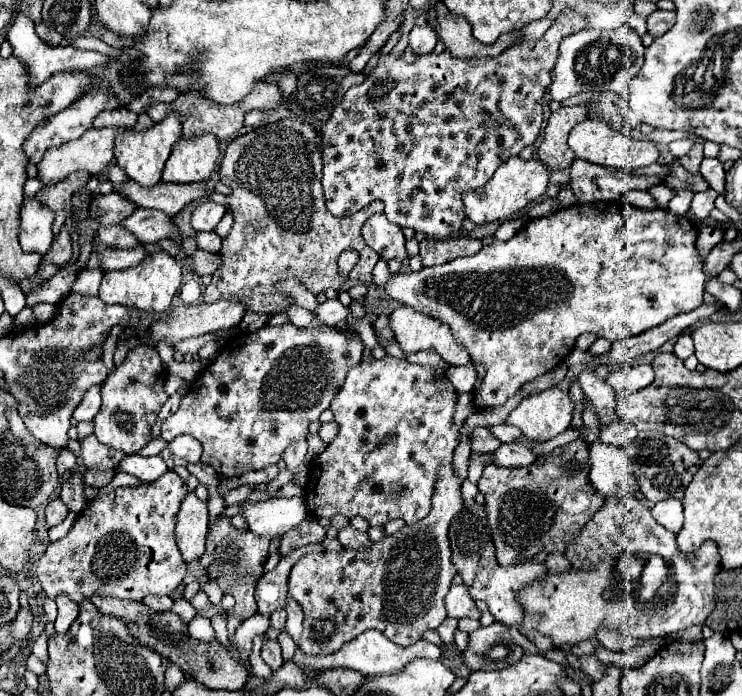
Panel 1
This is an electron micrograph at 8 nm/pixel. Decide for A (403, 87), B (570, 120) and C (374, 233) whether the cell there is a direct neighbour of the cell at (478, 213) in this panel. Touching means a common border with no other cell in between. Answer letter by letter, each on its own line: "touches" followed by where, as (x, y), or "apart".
A: touches (483, 184)
B: touches (543, 163)
C: apart

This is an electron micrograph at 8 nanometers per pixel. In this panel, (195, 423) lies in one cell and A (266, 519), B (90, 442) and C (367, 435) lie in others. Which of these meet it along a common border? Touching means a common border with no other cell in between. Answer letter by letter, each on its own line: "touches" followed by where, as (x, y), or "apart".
A: apart
B: apart
C: touches (342, 383)

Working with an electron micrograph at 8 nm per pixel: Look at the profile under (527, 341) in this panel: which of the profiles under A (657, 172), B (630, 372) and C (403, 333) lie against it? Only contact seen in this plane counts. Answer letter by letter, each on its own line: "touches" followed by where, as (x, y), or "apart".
A: touches (598, 202)
B: apart
C: touches (441, 321)

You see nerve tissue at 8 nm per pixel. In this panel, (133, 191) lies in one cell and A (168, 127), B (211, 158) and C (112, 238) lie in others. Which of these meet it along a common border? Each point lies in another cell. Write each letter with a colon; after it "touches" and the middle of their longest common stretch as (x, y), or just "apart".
A: touches (143, 185)
B: touches (183, 183)
C: apart

